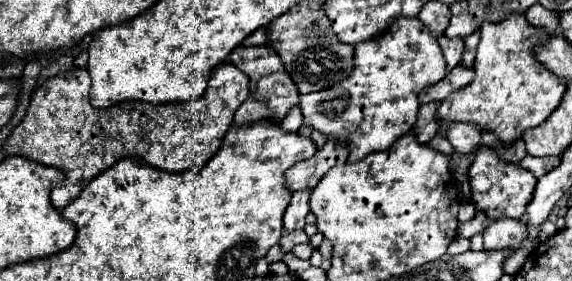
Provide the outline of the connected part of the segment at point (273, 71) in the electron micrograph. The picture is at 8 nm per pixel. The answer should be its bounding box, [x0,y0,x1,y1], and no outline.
[231,46,299,126]

